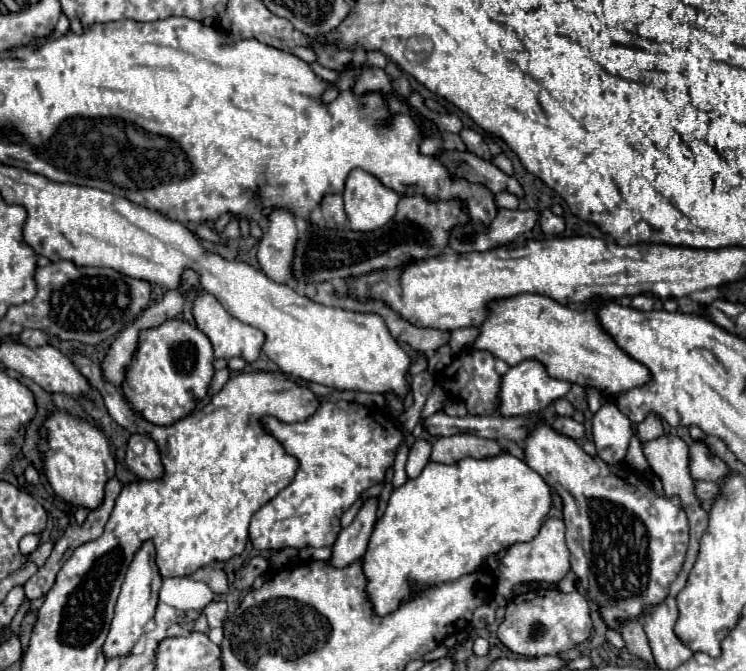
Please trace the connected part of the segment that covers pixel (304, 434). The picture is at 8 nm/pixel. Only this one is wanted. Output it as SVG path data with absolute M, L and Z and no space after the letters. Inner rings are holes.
M327 402L323 404L311 418L305 422L283 424L275 418L265 418L265 430L269 430L283 448L299 460L299 470L293 481L283 488L271 502L267 502L251 520L249 538L257 550L281 550L285 546L303 548L323 548L331 546L341 530L341 516L349 506L371 486L381 484L385 480L385 472L393 468L395 456L405 440L403 430L395 424L395 420L383 412L367 410L367 406L355 402L355 412L345 402Z

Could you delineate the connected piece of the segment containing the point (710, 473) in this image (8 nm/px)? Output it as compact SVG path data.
M693 442L691 446L691 476L695 480L713 480L721 482L729 474L729 466L719 456L711 456L709 448L703 442Z

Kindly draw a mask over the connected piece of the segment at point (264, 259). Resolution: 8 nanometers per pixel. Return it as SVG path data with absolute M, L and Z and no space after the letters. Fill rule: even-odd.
M275 208L269 216L269 226L259 240L257 262L263 272L275 282L287 282L291 278L291 260L297 244L297 226L291 212Z

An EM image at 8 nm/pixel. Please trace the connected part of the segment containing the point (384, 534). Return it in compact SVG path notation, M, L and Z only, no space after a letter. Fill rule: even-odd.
M511 454L475 460L465 458L457 464L429 462L417 478L393 490L387 510L375 522L363 560L367 576L367 600L377 616L395 612L403 602L413 600L431 586L455 582L475 572L491 554L507 550L511 544L529 542L537 536L551 508L551 488L525 462Z

